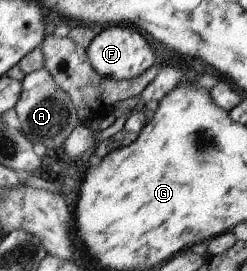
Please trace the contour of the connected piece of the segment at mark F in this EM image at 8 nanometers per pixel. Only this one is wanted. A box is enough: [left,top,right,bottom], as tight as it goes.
[86,25,155,80]

